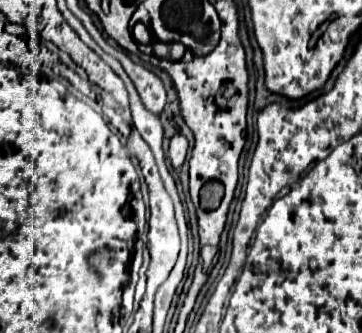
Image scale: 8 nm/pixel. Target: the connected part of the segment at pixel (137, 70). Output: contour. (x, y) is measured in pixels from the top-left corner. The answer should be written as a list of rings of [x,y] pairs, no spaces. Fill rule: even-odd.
[[[119,52],[119,62],[123,64],[125,72],[133,78],[135,88],[139,88],[139,96],[143,96],[143,104],[151,112],[159,114],[167,102],[167,90],[163,86],[163,80],[145,66],[135,64],[125,52]]]

